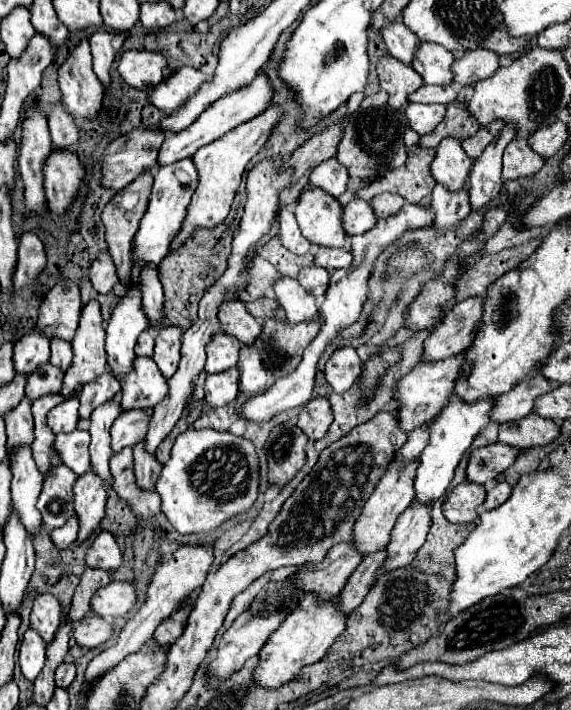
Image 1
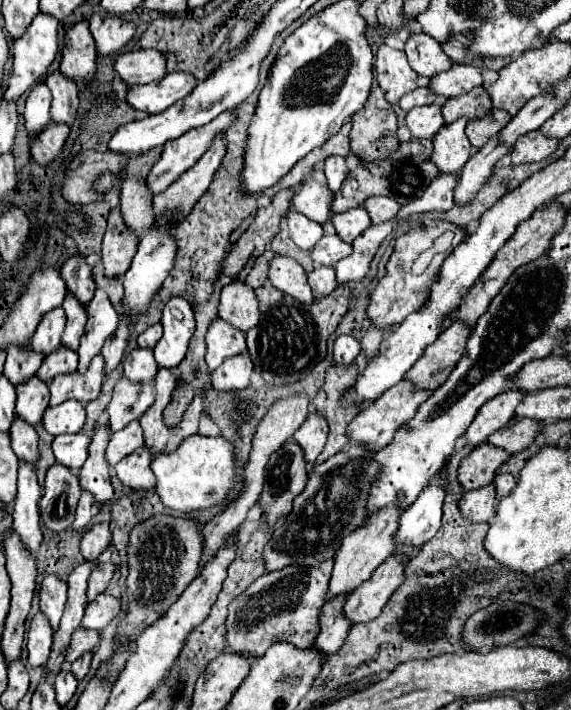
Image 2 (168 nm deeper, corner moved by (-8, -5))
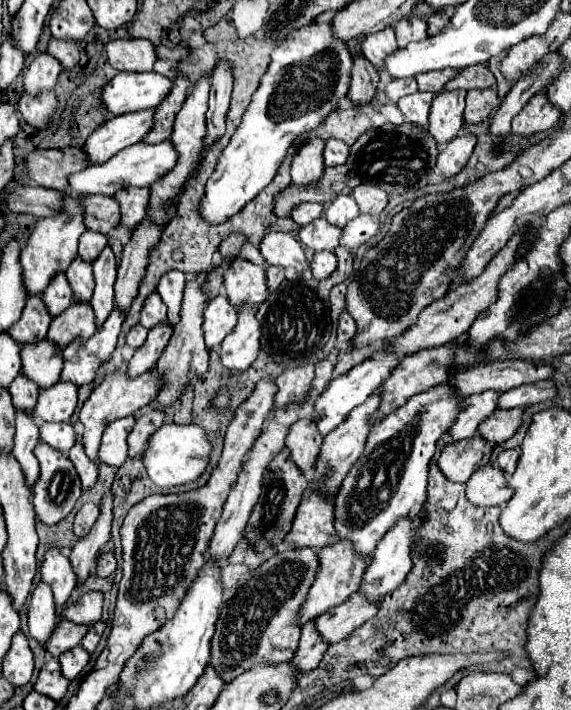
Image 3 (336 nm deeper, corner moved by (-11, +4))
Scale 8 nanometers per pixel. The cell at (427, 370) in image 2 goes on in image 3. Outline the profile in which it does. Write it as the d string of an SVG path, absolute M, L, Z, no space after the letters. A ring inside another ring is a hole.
M439 346L439 348L431 348L431 350L421 350L417 354L411 354L407 358L401 358L399 364L391 370L389 378L379 386L379 398L381 404L379 408L371 414L371 422L379 422L383 420L389 412L397 410L399 406L403 406L411 396L429 390L431 386L437 386L439 382L443 382L443 378L447 378L449 372L443 370L443 362L447 362L447 358L451 358L451 346Z

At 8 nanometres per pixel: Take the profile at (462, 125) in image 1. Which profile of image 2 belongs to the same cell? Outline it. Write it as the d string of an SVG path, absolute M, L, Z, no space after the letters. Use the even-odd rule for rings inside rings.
M476 87L470 93L452 97L442 107L442 115L448 125L460 117L464 117L466 121L482 119L482 117L490 115L490 111L492 111L492 103L490 103L490 97L486 95L484 87Z

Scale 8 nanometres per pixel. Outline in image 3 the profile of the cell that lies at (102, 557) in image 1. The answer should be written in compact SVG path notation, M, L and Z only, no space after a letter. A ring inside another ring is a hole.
M85 502L81 506L81 510L77 512L75 516L75 526L73 526L73 532L77 536L85 536L87 530L91 530L91 526L95 524L95 518L99 516L99 506L93 504L93 502Z

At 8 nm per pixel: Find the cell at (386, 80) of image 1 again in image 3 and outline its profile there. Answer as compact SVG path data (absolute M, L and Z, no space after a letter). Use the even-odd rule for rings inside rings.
M383 28L379 32L367 34L367 38L361 44L361 52L363 56L373 64L373 66L381 66L383 58L391 52L397 50L397 40L395 40L395 32L393 28Z

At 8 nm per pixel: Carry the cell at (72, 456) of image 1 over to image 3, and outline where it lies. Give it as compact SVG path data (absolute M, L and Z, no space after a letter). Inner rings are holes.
M45 422L39 426L39 434L45 444L61 452L67 452L75 444L75 438L77 438L73 426L65 422Z

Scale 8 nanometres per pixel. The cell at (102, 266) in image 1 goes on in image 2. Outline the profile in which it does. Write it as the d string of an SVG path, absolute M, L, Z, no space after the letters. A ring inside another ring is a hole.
M112 209L108 217L108 229L102 241L102 265L106 277L120 277L128 271L132 255L136 253L138 237L134 237L120 215L120 209Z

